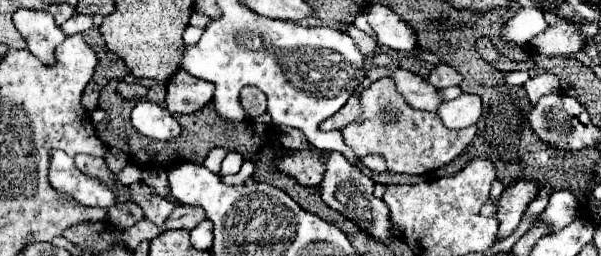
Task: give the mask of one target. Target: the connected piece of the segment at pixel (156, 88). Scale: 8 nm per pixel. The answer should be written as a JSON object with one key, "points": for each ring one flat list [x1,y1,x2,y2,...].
{"points":[[132,74,124,78,124,82,136,82,136,84,142,84,148,88,148,94,146,94,146,100,150,102,156,102,160,106,164,106,164,94,166,94,166,82,156,82,156,80,140,80,140,78,134,78]]}

